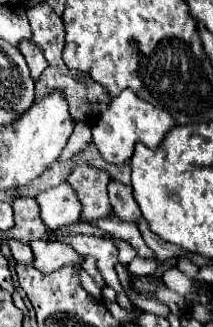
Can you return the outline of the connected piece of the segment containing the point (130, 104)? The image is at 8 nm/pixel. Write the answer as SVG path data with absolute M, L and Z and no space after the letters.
M125 89L109 101L109 107L97 117L97 123L93 123L93 143L107 163L125 163L131 159L137 141L143 141L147 147L157 147L169 127L175 127L175 121L167 111L153 107L139 99L131 89Z

